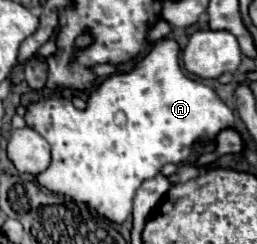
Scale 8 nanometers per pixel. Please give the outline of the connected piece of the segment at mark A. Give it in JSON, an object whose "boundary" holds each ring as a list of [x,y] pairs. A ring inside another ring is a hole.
{"boundary":[[[164,38],[156,42],[152,46],[152,54],[140,60],[130,72],[112,74],[108,80],[98,84],[90,92],[84,110],[78,110],[66,98],[44,98],[30,102],[24,114],[26,126],[42,134],[44,138],[48,136],[48,144],[52,146],[52,162],[44,172],[36,176],[38,184],[48,188],[50,192],[70,196],[76,202],[84,202],[110,222],[122,224],[132,214],[134,194],[144,180],[154,178],[168,162],[184,162],[192,154],[192,148],[198,140],[210,140],[222,128],[232,126],[232,112],[224,106],[222,100],[216,98],[216,92],[212,88],[187,76],[180,67],[179,55],[180,46],[176,44],[176,40]]]}

